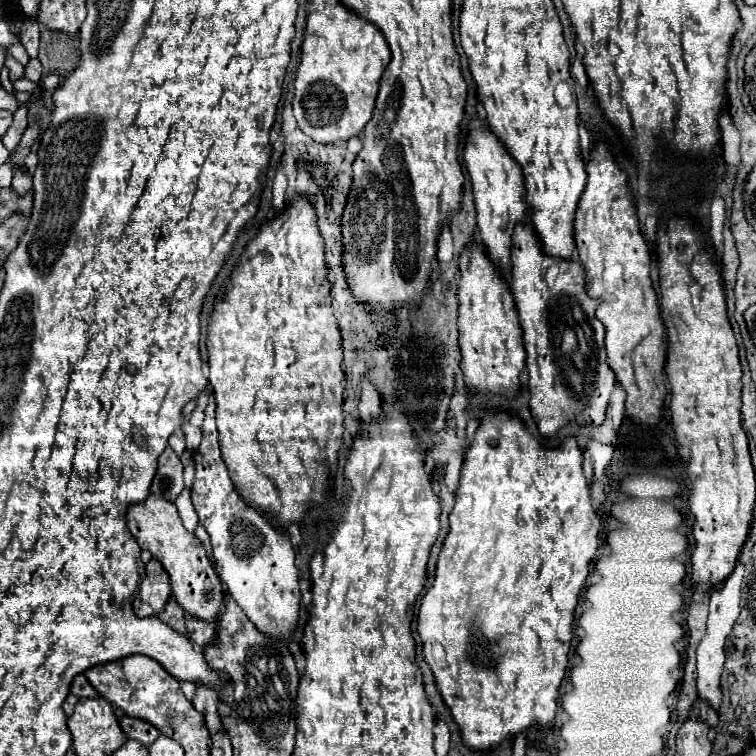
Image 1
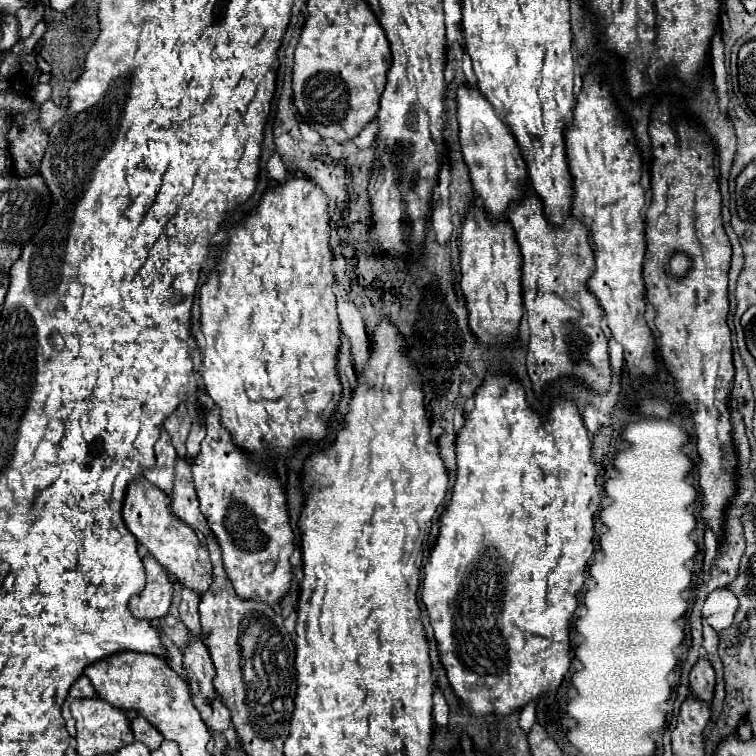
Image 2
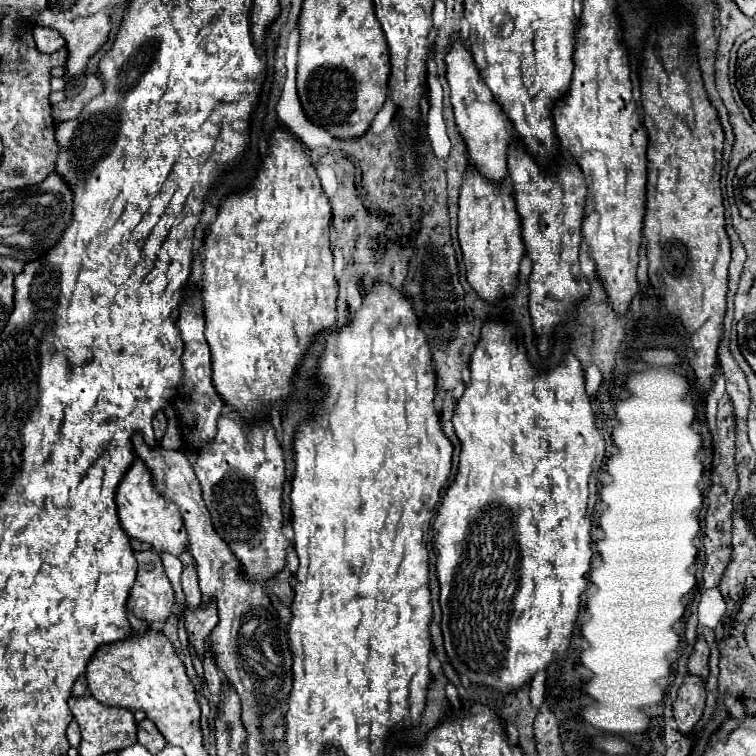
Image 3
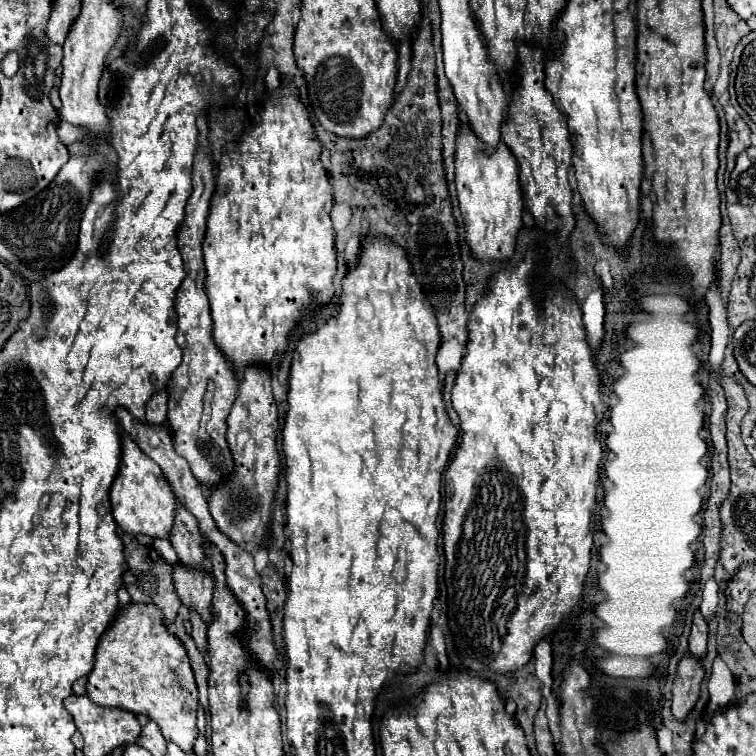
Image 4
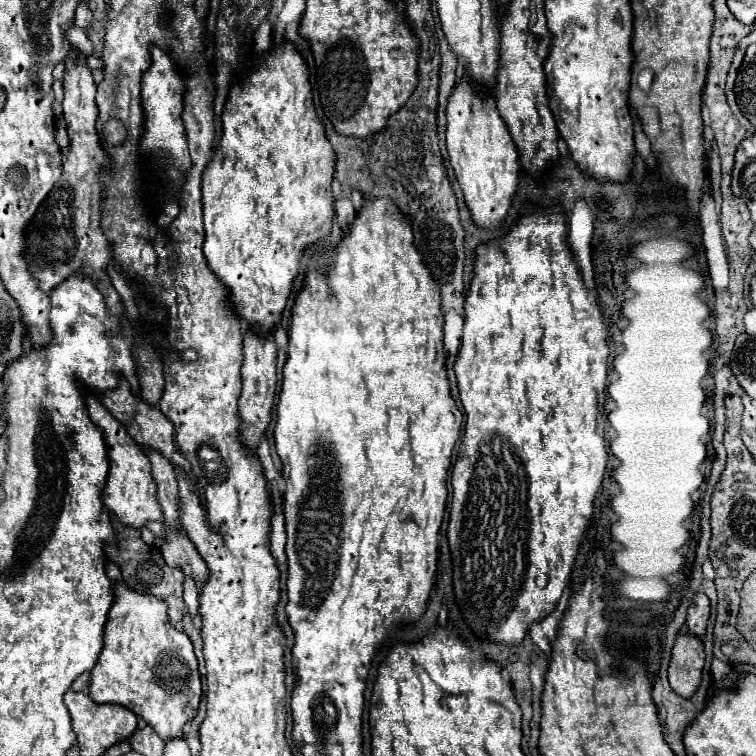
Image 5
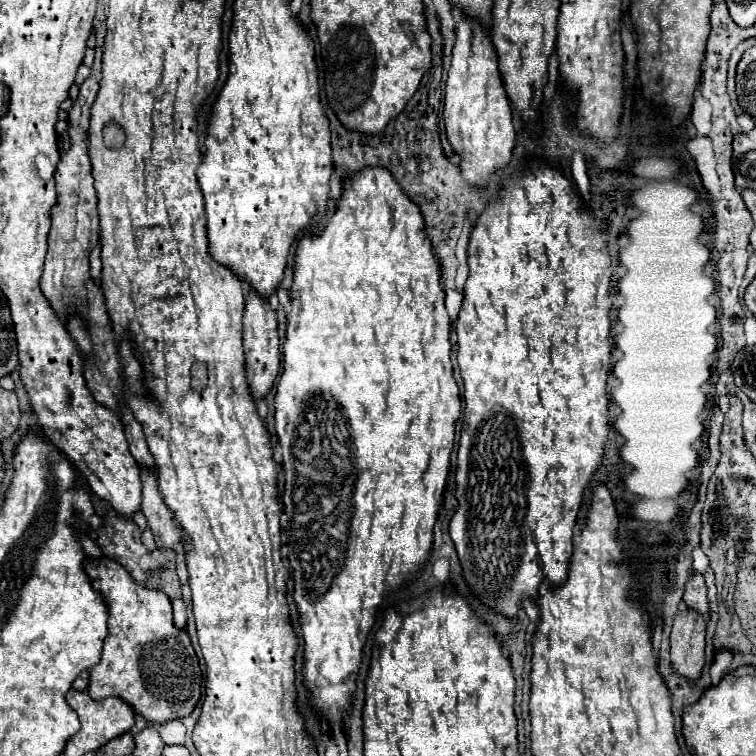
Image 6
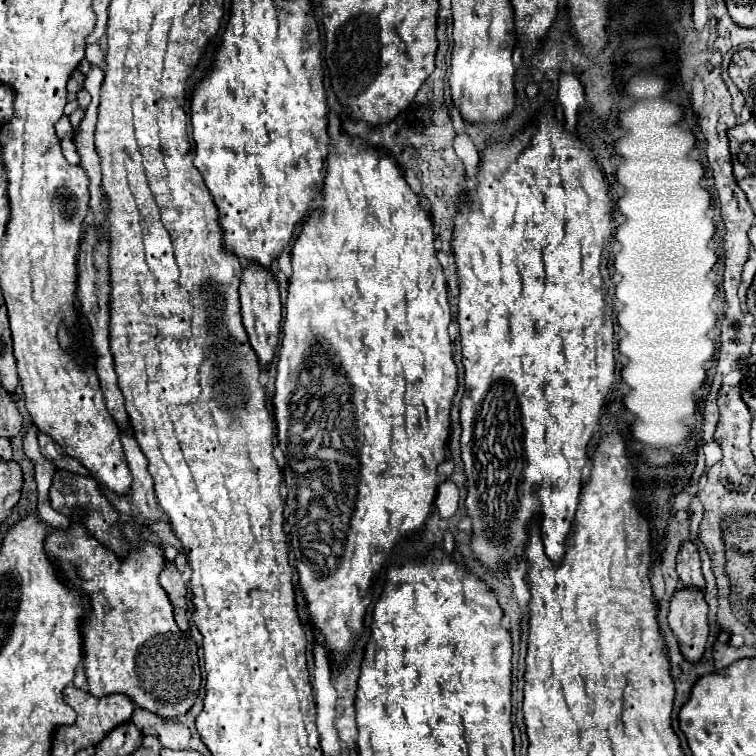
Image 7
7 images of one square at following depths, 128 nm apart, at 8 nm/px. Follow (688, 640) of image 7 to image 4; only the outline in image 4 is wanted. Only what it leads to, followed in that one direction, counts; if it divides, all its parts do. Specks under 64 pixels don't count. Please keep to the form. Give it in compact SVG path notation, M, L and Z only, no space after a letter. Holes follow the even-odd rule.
M686 654L676 670L676 680L672 686L672 714L676 720L686 720L686 716L692 712L694 704L700 698L700 682L704 678L702 664Z

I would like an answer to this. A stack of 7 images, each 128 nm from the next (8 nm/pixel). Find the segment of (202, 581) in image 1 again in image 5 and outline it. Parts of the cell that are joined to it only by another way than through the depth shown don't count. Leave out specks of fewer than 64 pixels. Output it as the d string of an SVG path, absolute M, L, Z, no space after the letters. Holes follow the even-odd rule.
M88 394L88 414L98 424L106 436L108 444L108 458L110 458L110 472L108 484L102 492L102 502L118 516L118 520L132 528L144 528L152 520L162 520L164 512L156 496L156 482L152 480L150 460L146 452L128 436L124 424L120 424L100 402L96 396Z

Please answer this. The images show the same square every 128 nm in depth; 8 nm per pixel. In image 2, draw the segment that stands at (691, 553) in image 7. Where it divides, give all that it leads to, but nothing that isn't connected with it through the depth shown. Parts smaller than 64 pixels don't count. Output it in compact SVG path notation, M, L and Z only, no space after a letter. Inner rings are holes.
M700 658L690 672L690 692L692 692L692 696L706 702L708 706L712 704L712 698L714 698L714 670L712 670L712 664L704 658Z

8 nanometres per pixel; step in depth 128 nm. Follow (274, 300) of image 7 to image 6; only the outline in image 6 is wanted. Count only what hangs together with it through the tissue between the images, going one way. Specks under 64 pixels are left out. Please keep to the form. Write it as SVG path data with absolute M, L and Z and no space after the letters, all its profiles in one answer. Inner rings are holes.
M252 288L246 294L244 308L244 358L246 358L246 382L252 390L252 398L258 402L266 398L280 370L280 340L278 340L278 320L276 312L270 308L268 300L260 298Z

